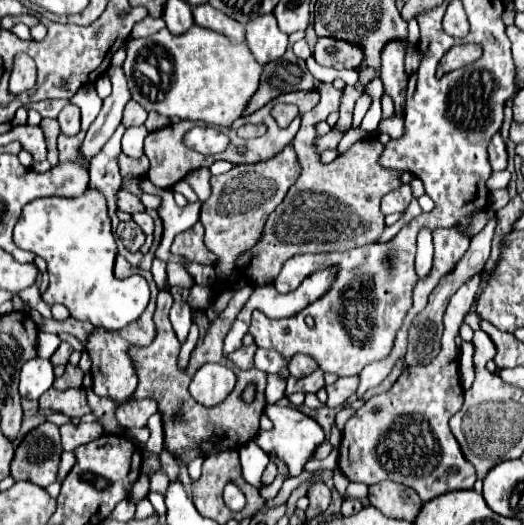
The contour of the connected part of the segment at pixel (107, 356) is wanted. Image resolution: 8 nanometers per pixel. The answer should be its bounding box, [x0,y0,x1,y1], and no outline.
[86,254,158,400]

